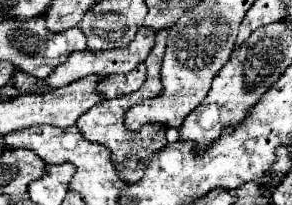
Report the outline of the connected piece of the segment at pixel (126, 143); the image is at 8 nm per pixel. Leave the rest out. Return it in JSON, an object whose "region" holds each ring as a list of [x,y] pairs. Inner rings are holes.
{"region":[[[162,29],[156,33],[156,47],[150,51],[148,59],[144,61],[144,65],[148,67],[148,79],[146,83],[136,91],[136,93],[130,93],[130,95],[124,95],[124,97],[116,97],[116,99],[106,99],[102,103],[98,103],[96,107],[92,107],[88,113],[84,113],[76,125],[80,129],[80,133],[92,141],[92,143],[100,143],[104,145],[108,151],[110,151],[110,159],[114,161],[116,169],[120,171],[120,177],[126,179],[126,183],[136,183],[144,171],[146,171],[146,165],[148,165],[148,159],[160,151],[168,141],[166,141],[166,127],[162,127],[160,123],[156,125],[146,125],[142,127],[142,131],[130,131],[124,127],[124,115],[126,111],[134,105],[134,103],[140,103],[144,99],[154,99],[158,95],[162,95],[162,81],[160,81],[160,67],[162,67],[162,59],[164,59],[164,49],[166,49],[166,37],[168,37],[168,31]]]}

